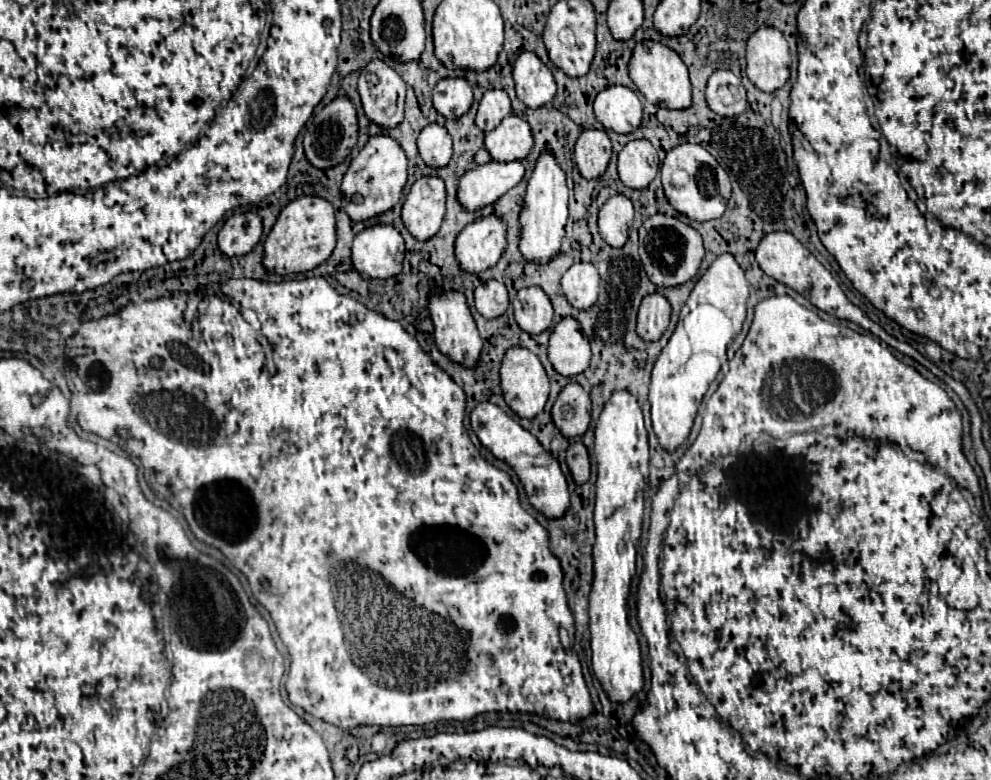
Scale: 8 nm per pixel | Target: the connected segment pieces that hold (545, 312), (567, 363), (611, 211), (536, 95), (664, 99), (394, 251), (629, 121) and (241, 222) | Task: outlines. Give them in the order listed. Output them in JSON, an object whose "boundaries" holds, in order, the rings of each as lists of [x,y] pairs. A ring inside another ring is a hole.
{"boundaries":[[[[530,286],[518,292],[514,300],[514,320],[528,334],[540,334],[552,324],[552,304],[546,292],[538,286]]],[[[564,318],[552,330],[548,344],[548,358],[554,370],[562,376],[582,374],[590,364],[590,344],[578,330],[574,318]]],[[[622,194],[612,196],[602,206],[600,216],[598,216],[602,240],[606,244],[610,244],[612,248],[622,248],[628,240],[628,230],[630,230],[632,218],[634,218],[632,202]]],[[[524,52],[516,60],[514,84],[520,102],[532,110],[550,104],[556,96],[556,82],[552,78],[552,72],[532,52]]],[[[638,42],[630,60],[630,78],[636,84],[636,88],[644,94],[644,98],[660,108],[672,108],[672,110],[684,110],[690,108],[692,104],[692,86],[688,80],[688,68],[680,60],[680,56],[666,48],[660,46],[658,42]]],[[[376,224],[354,238],[352,264],[362,278],[392,278],[402,270],[402,260],[404,240],[394,226]]],[[[610,86],[596,96],[594,114],[606,130],[628,134],[638,130],[642,122],[642,104],[634,90],[624,86]]],[[[254,212],[234,214],[226,220],[218,234],[218,248],[224,256],[248,254],[262,236],[262,220]]]]}

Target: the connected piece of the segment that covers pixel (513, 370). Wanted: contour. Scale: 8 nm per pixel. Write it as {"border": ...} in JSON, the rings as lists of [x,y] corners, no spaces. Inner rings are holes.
{"border":[[[510,348],[504,354],[502,366],[500,366],[500,380],[502,380],[502,396],[506,404],[520,416],[520,418],[534,418],[544,410],[544,404],[548,400],[550,382],[544,372],[544,366],[540,364],[538,356],[534,356],[526,348]]]}

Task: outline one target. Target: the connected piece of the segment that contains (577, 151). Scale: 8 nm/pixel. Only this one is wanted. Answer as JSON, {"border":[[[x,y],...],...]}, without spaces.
{"border":[[[584,130],[574,148],[574,162],[582,178],[600,178],[612,156],[610,138],[604,130]]]}

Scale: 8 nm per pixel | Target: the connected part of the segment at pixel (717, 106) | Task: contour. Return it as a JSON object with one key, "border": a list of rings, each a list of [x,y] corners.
{"border":[[[716,70],[706,86],[706,102],[720,116],[738,116],[746,110],[746,90],[730,70]]]}

